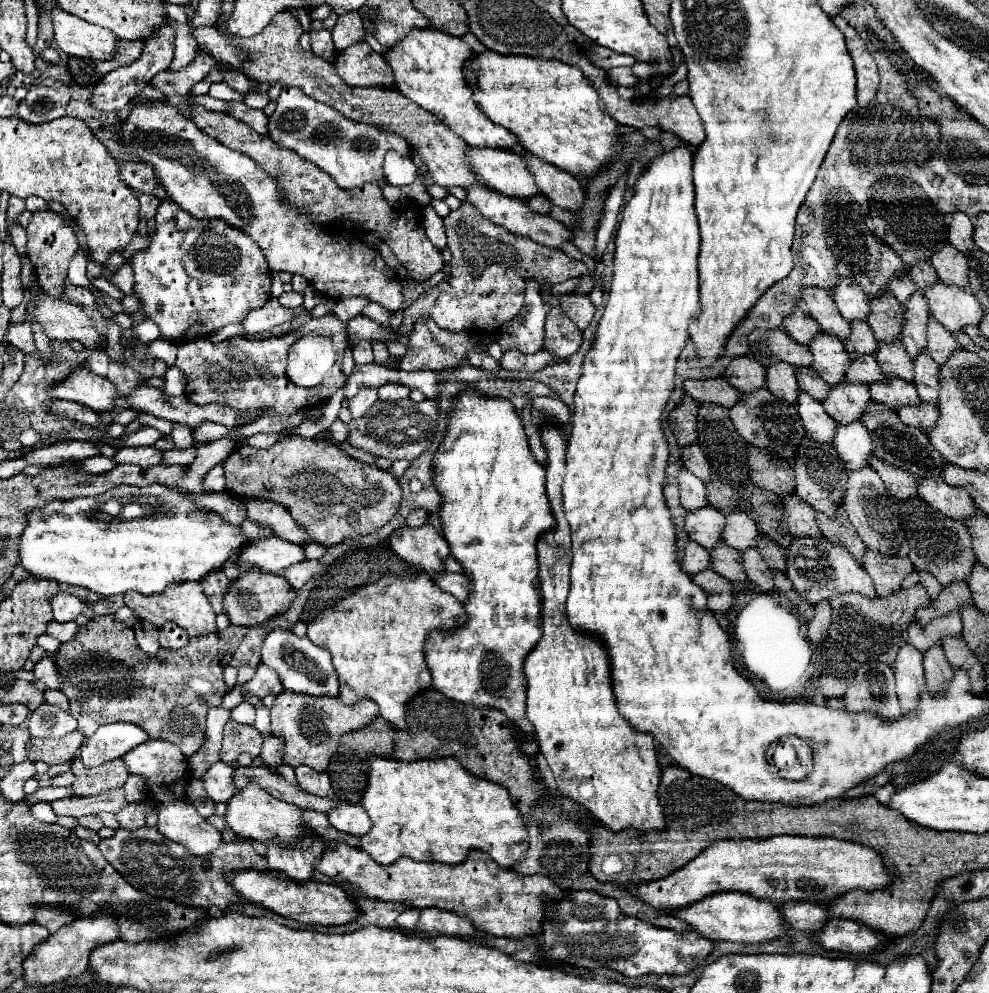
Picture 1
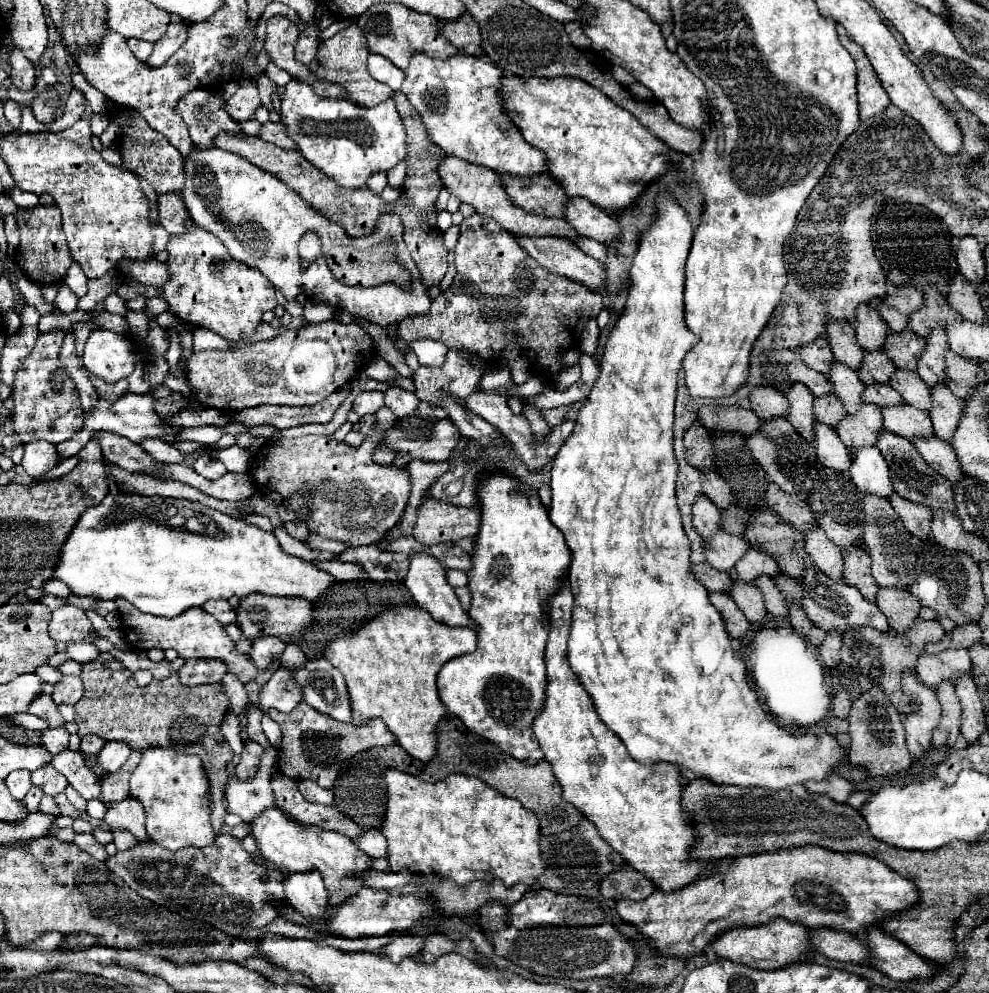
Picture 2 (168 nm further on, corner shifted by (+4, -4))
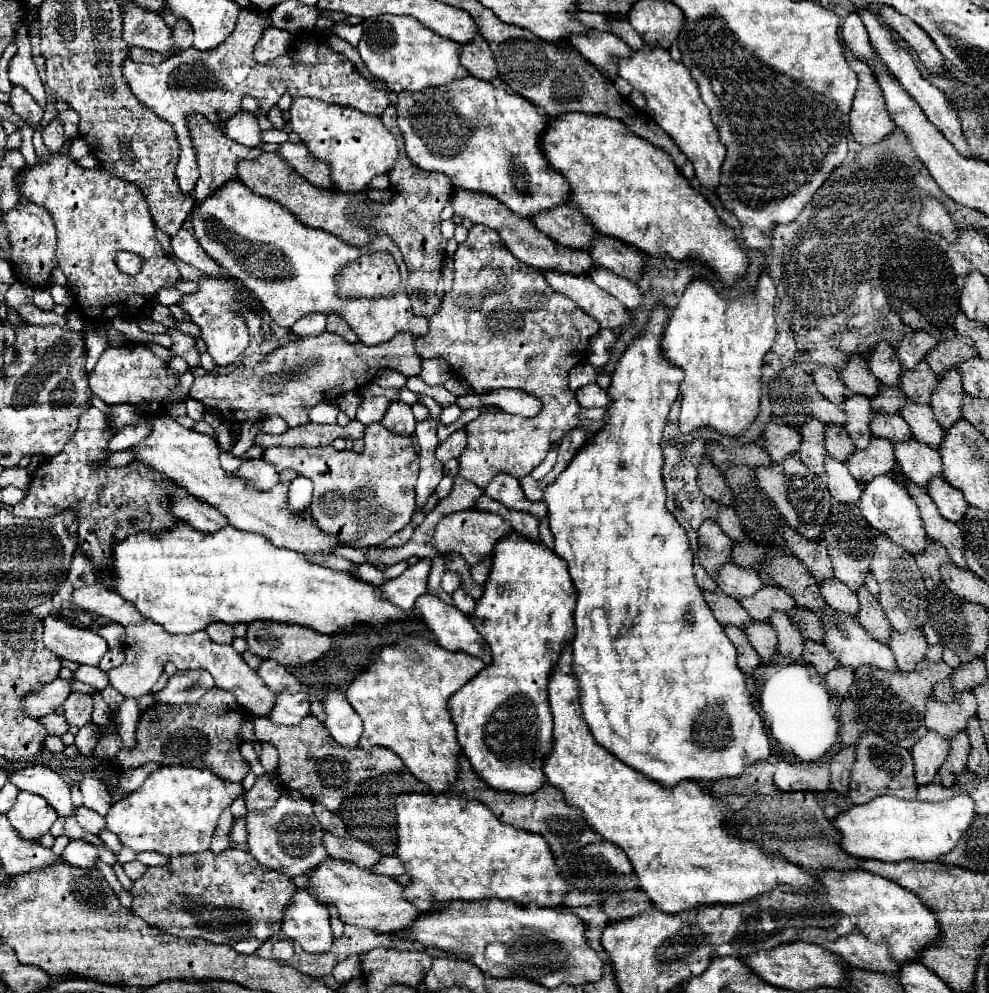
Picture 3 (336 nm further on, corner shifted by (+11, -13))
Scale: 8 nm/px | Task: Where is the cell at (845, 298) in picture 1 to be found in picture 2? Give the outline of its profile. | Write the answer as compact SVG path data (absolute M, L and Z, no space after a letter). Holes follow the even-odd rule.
M861 304L855 310L853 328L859 346L863 346L865 350L881 350L887 336L887 322L877 314L871 304Z

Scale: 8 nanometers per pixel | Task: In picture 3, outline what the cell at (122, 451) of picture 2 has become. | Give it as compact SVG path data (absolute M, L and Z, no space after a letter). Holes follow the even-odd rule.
M182 487L172 501L172 513L178 513L180 519L184 519L200 533L216 533L224 529L224 525L228 525L228 519L218 509L212 509L200 499L188 495Z

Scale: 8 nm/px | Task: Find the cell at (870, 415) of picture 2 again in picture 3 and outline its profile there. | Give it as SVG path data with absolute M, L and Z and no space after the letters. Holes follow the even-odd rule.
M872 437L868 449L856 451L846 461L846 467L858 483L868 483L872 477L894 473L896 457L892 453L892 443L880 437Z

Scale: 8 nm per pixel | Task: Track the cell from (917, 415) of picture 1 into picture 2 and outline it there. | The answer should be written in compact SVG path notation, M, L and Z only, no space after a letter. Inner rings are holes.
M921 436L919 440L913 440L915 448L919 450L919 454L923 456L923 460L927 464L931 464L941 476L945 476L951 484L955 484L957 480L963 478L963 472L959 468L955 450L949 442L939 440L939 436Z

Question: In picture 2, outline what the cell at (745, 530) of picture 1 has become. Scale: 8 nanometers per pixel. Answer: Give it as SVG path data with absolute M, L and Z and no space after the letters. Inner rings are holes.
M749 546L747 552L743 554L743 560L739 560L739 564L735 566L735 572L741 580L753 582L761 574L767 574L767 576L779 574L779 566L777 566L773 556L769 556L763 550L757 550L757 548Z

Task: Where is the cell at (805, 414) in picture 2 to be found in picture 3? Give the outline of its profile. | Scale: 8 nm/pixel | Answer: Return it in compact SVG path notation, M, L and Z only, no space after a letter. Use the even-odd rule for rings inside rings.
M808 419L806 425L800 431L802 443L798 457L800 461L816 475L824 475L824 459L826 459L826 449L824 449L824 423L818 419Z

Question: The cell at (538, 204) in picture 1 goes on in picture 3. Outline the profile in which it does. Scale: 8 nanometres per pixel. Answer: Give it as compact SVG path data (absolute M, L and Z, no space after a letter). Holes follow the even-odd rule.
M456 189L452 201L456 215L470 219L472 223L482 223L490 229L496 229L504 241L504 245L512 251L514 257L518 257L522 263L538 269L538 271L560 271L560 273L572 273L572 275L588 275L590 269L594 267L592 257L586 251L580 249L570 249L564 247L556 241L552 241L548 235L544 235L530 219L518 217L512 211L508 211L504 205L500 205L500 201L496 201L494 197L488 197L484 193L472 193L466 189Z

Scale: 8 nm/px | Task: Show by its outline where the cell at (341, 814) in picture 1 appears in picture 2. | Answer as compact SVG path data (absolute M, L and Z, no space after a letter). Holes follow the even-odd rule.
M367 828L363 830L363 836L355 836L353 844L363 850L367 856L371 858L383 858L387 856L387 842L383 838L383 834L377 828Z

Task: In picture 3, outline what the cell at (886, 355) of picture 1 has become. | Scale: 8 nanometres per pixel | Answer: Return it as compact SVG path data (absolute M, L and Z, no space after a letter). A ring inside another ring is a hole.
M908 401L906 407L900 411L900 415L910 425L916 441L930 445L934 449L940 447L940 443L944 439L944 429L936 421L930 405L916 405L916 403Z

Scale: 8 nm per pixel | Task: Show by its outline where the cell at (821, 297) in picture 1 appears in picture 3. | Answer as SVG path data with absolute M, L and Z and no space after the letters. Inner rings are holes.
M852 355L846 363L846 367L842 367L840 377L842 377L844 385L856 395L872 397L872 393L876 393L876 389L880 389L880 381L870 373L866 359L862 355Z

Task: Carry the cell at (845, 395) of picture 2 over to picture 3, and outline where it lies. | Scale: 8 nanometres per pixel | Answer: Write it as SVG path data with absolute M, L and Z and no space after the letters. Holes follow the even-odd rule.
M852 395L842 403L842 409L848 417L846 431L852 437L854 445L858 449L866 449L868 441L872 439L870 433L870 421L872 421L872 407L868 405L868 399L862 395Z

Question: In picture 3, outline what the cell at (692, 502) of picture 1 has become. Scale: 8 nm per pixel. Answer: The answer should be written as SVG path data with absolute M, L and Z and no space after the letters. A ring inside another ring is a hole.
M704 521L702 527L698 529L700 539L698 541L698 563L706 569L710 577L714 577L722 565L732 561L732 539L720 529L718 523L714 521Z

